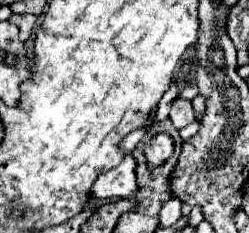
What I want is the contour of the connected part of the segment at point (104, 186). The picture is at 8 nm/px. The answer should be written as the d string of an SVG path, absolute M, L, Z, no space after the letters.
M131 153L125 155L119 167L101 173L91 189L95 199L109 199L109 197L129 197L137 189L135 181L135 157Z

